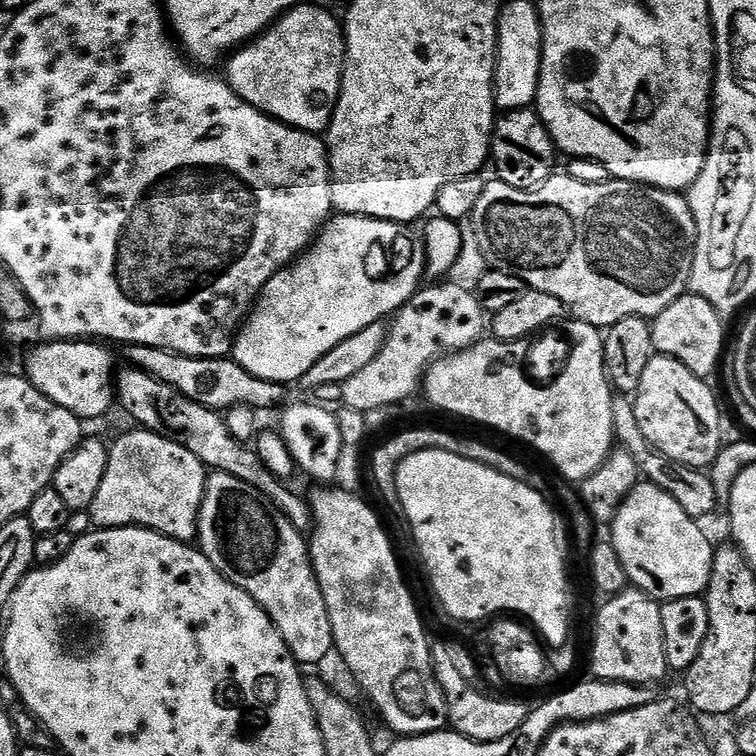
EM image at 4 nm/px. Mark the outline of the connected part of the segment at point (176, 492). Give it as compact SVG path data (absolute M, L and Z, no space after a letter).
M132 430L136 432L128 432L125 436L120 436L116 441L111 441L108 449L108 465L106 466L106 474L102 478L102 486L98 486L98 494L94 497L94 502L90 509L92 513L92 522L97 529L101 528L148 528L151 532L161 532L162 535L170 537L172 540L183 540L192 542L197 539L200 530L200 511L202 510L202 502L206 494L206 482L208 481L210 472L204 467L204 463L198 458L194 458L194 454L190 450L186 450L186 446L182 446L178 442L174 442L169 436L159 436L156 432L146 432L143 430Z

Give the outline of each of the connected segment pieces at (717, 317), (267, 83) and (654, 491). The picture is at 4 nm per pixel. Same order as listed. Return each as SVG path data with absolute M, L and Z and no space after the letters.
M691 294L679 296L651 321L654 353L674 358L698 378L708 380L717 375L720 358L726 352L724 324L725 317L718 310L714 310L714 306L706 302L706 298Z
M316 4L288 9L276 23L255 40L235 49L227 57L228 85L258 111L304 132L324 134L340 97L344 73L344 25L332 12Z
M641 482L622 502L610 525L610 543L618 550L629 581L658 601L691 596L703 597L712 574L714 544L708 541L701 525L693 520L666 490Z

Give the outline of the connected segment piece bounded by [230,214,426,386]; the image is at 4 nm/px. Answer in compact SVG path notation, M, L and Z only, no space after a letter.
M333 215L307 251L266 282L236 333L231 359L251 376L285 386L291 385L291 380L300 382L328 351L366 330L371 323L399 312L420 291L420 279L425 276L425 241L415 227L369 216Z

